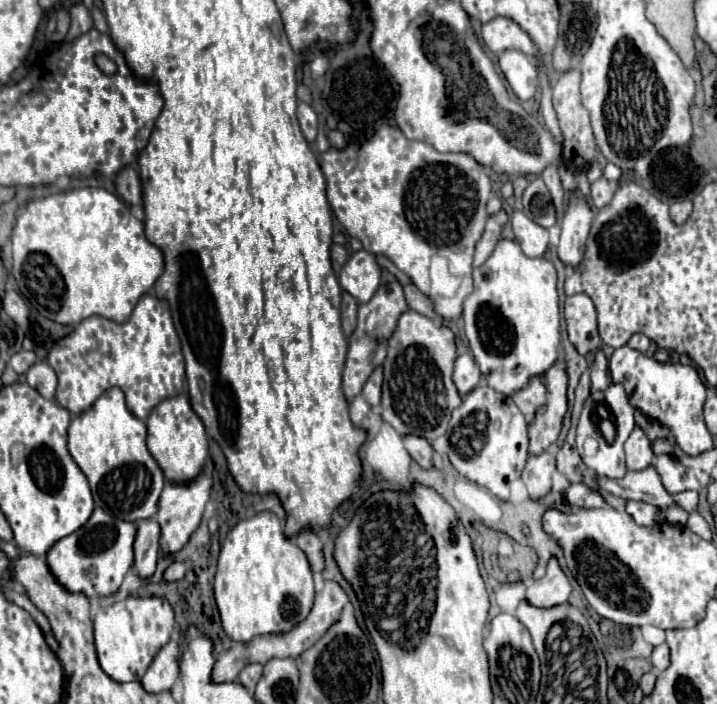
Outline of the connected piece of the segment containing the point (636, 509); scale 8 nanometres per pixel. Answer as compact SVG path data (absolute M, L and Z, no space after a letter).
M627 502L627 512L633 516L633 520L641 526L653 526L657 520L657 508L643 502Z

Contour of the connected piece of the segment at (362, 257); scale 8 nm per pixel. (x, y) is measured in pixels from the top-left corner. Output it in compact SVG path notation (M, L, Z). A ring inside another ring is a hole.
M367 250L353 252L339 274L339 284L349 292L357 302L365 304L375 294L381 280L381 268L375 262L375 256Z

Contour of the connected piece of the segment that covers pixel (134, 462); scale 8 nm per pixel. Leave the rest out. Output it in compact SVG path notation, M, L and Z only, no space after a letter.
M121 388L103 392L91 408L73 418L69 426L69 452L81 472L87 476L95 506L121 520L143 520L155 516L159 496L165 486L165 474L147 450L147 426L125 404Z

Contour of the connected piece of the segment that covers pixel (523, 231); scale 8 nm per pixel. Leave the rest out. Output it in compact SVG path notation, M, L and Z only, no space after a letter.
M515 210L511 216L513 232L515 232L515 242L523 248L523 252L531 258L539 258L545 254L549 246L549 232L529 220L521 210Z

